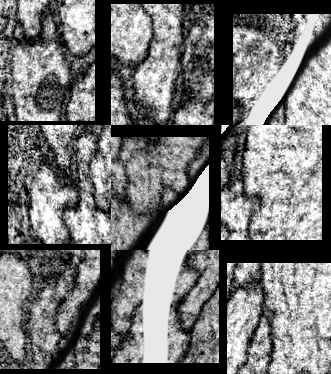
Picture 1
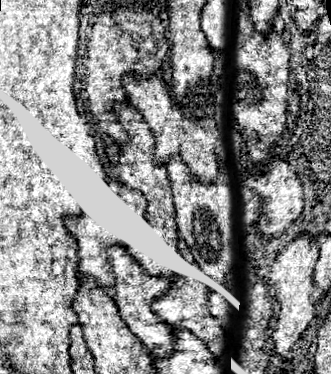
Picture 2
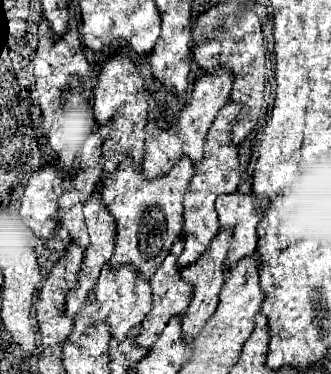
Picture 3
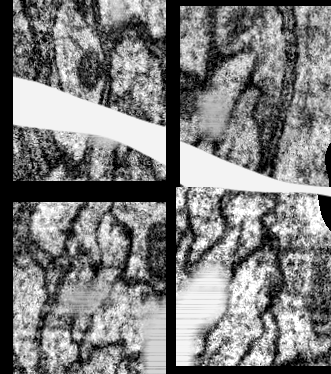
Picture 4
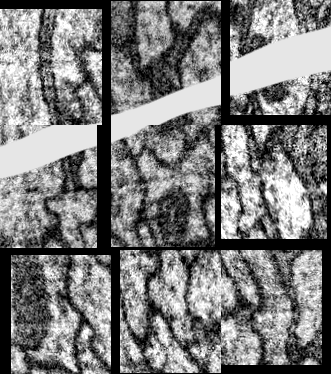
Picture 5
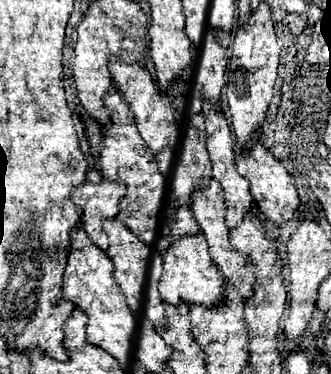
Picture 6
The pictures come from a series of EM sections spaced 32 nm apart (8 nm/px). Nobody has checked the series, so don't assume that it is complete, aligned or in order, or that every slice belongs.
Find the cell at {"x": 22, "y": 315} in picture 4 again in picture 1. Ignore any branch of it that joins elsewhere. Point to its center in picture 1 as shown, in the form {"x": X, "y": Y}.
{"x": 12, "y": 285}

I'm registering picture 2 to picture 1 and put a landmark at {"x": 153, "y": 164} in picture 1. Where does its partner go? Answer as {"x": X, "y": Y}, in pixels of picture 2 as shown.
{"x": 188, "y": 137}

